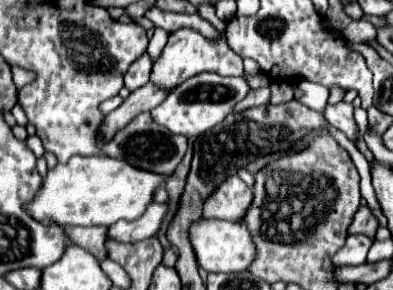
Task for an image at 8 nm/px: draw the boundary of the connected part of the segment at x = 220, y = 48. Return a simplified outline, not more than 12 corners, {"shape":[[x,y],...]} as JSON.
{"shape":[[193,28],[169,34],[151,80],[175,88],[201,72],[241,76],[225,36]]}

